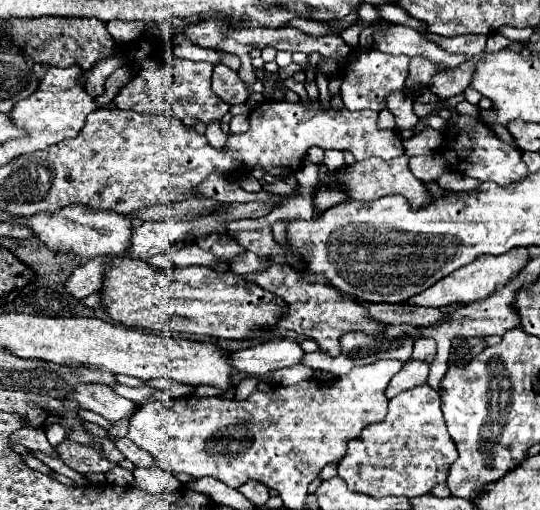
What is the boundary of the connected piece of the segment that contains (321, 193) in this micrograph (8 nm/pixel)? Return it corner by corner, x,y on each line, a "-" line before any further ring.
321,185
313,197
313,205
323,213
325,209
329,209
329,205
337,205
339,201
349,199
341,189
327,189
325,185

